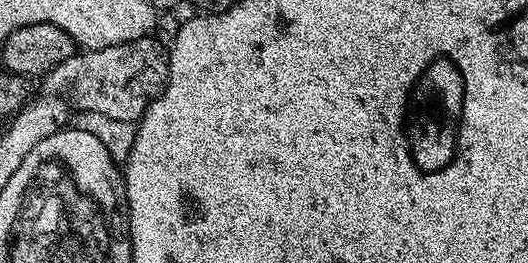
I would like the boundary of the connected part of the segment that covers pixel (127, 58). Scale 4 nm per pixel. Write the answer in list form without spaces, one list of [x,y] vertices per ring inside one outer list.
[[[147,35],[112,47],[77,51],[46,72],[40,83],[49,96],[59,97],[75,110],[137,123],[146,114],[150,102],[166,86],[170,70],[167,46],[154,39]]]

